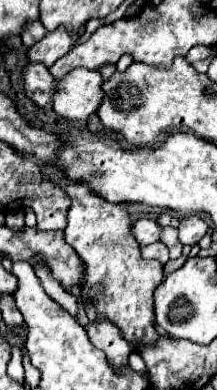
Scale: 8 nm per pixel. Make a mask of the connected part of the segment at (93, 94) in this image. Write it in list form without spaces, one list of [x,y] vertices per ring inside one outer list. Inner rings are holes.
[[[73,69],[67,77],[57,81],[57,93],[53,99],[53,109],[65,119],[87,121],[89,115],[97,113],[103,101],[103,79],[99,71]]]

